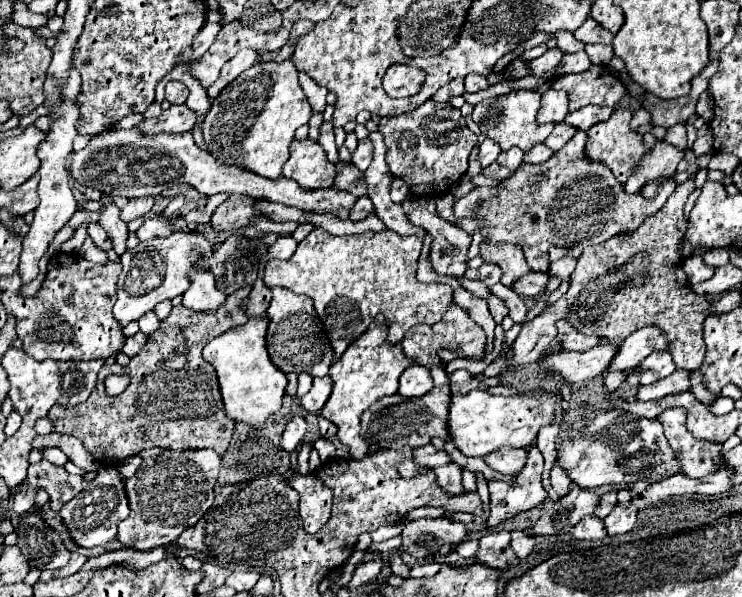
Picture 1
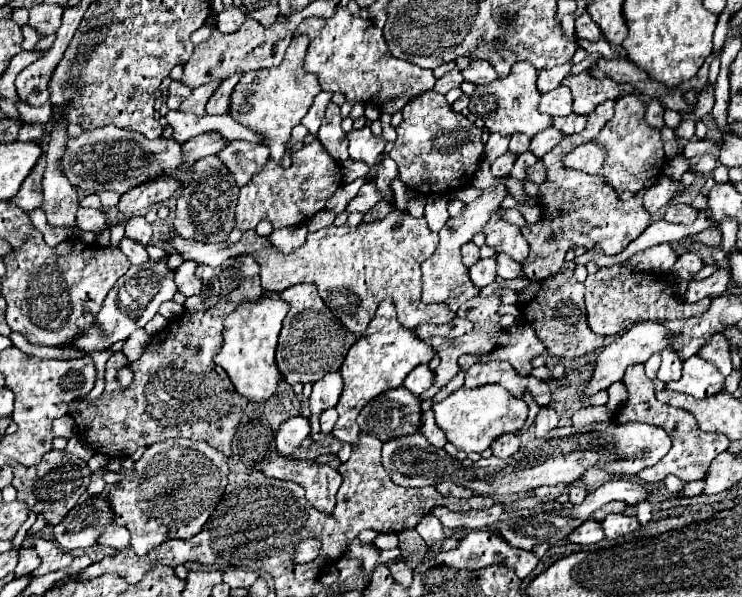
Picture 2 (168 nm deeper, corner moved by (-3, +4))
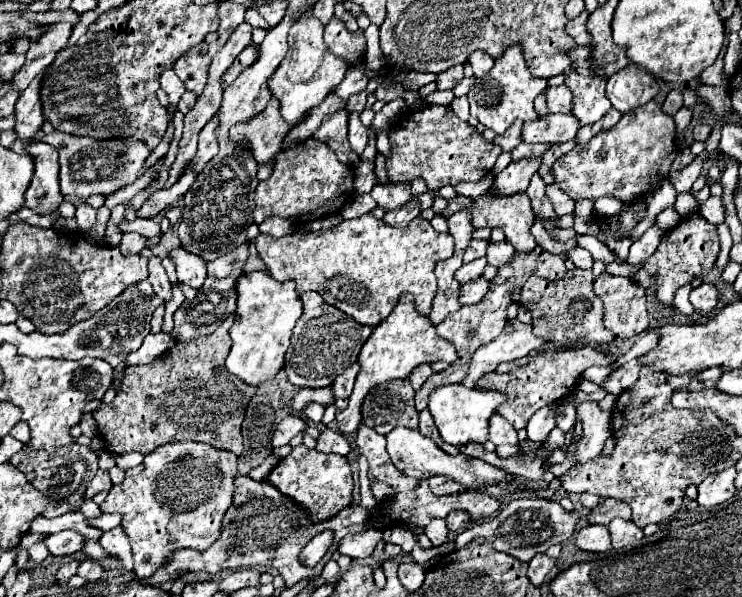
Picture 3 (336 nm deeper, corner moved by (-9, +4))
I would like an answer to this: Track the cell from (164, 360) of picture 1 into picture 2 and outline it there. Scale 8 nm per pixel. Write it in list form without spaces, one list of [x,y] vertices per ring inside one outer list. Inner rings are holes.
[[[260,276],[246,278],[238,284],[238,288],[234,292],[230,292],[226,298],[220,300],[220,306],[214,306],[208,312],[194,312],[194,314],[184,312],[178,318],[178,322],[170,322],[170,326],[166,330],[162,330],[158,336],[152,338],[150,346],[146,348],[146,352],[142,354],[140,360],[128,362],[122,352],[112,354],[106,364],[104,394],[100,398],[96,398],[94,402],[82,400],[82,402],[70,404],[68,414],[76,420],[78,434],[94,448],[94,452],[100,452],[108,458],[126,458],[142,446],[150,446],[160,440],[168,440],[168,438],[176,438],[176,436],[206,442],[206,444],[218,448],[220,452],[224,452],[226,456],[230,456],[230,442],[236,434],[238,422],[242,418],[242,412],[244,412],[248,400],[244,396],[238,396],[238,392],[236,392],[234,384],[230,384],[230,378],[226,376],[226,372],[214,364],[214,356],[222,348],[224,318],[236,310],[236,304],[240,304],[242,300],[258,300],[260,294],[262,294]],[[124,366],[130,366],[134,372],[134,382],[130,384],[130,388],[122,388],[116,378],[118,370]]]

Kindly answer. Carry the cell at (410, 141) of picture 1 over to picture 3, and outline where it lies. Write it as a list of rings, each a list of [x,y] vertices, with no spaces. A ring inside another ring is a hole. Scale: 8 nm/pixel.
[[[424,104],[418,112],[404,114],[390,130],[392,160],[388,166],[388,178],[392,182],[408,182],[412,178],[422,178],[430,190],[438,190],[446,184],[458,186],[460,182],[478,182],[492,168],[500,156],[500,146],[490,144],[484,136],[462,122],[450,106]]]

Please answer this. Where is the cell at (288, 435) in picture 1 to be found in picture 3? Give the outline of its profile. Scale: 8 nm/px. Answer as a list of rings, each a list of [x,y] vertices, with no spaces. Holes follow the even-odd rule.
[[[292,414],[286,416],[286,418],[278,424],[278,430],[276,430],[276,434],[274,434],[272,446],[274,446],[274,448],[280,448],[280,446],[290,444],[290,440],[292,440],[294,436],[302,434],[306,428],[308,428],[306,420],[298,418],[298,416],[292,416]]]

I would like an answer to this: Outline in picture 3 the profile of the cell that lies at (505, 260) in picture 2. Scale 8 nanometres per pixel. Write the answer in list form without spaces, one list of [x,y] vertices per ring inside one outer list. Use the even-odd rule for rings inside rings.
[[[500,242],[500,244],[492,244],[488,246],[488,262],[494,266],[494,268],[502,268],[504,264],[512,262],[512,256],[516,254],[516,250],[508,244],[508,242]]]

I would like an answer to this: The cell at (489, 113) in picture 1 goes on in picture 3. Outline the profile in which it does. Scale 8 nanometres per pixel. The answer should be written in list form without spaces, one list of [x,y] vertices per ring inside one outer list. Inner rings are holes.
[[[510,46],[502,58],[496,60],[494,68],[476,80],[476,84],[468,92],[468,102],[470,102],[470,114],[478,118],[486,128],[494,130],[496,134],[506,132],[506,128],[514,120],[538,120],[540,114],[534,110],[534,98],[546,88],[544,78],[536,78],[530,74],[528,66],[524,64],[522,58],[522,48],[520,46]]]

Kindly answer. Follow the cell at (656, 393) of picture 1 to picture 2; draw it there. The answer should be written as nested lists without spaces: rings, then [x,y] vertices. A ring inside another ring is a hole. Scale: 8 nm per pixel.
[[[692,356],[684,362],[682,380],[670,382],[668,388],[674,392],[684,392],[694,398],[706,398],[714,396],[724,390],[724,376],[718,372],[718,368],[698,356]]]

